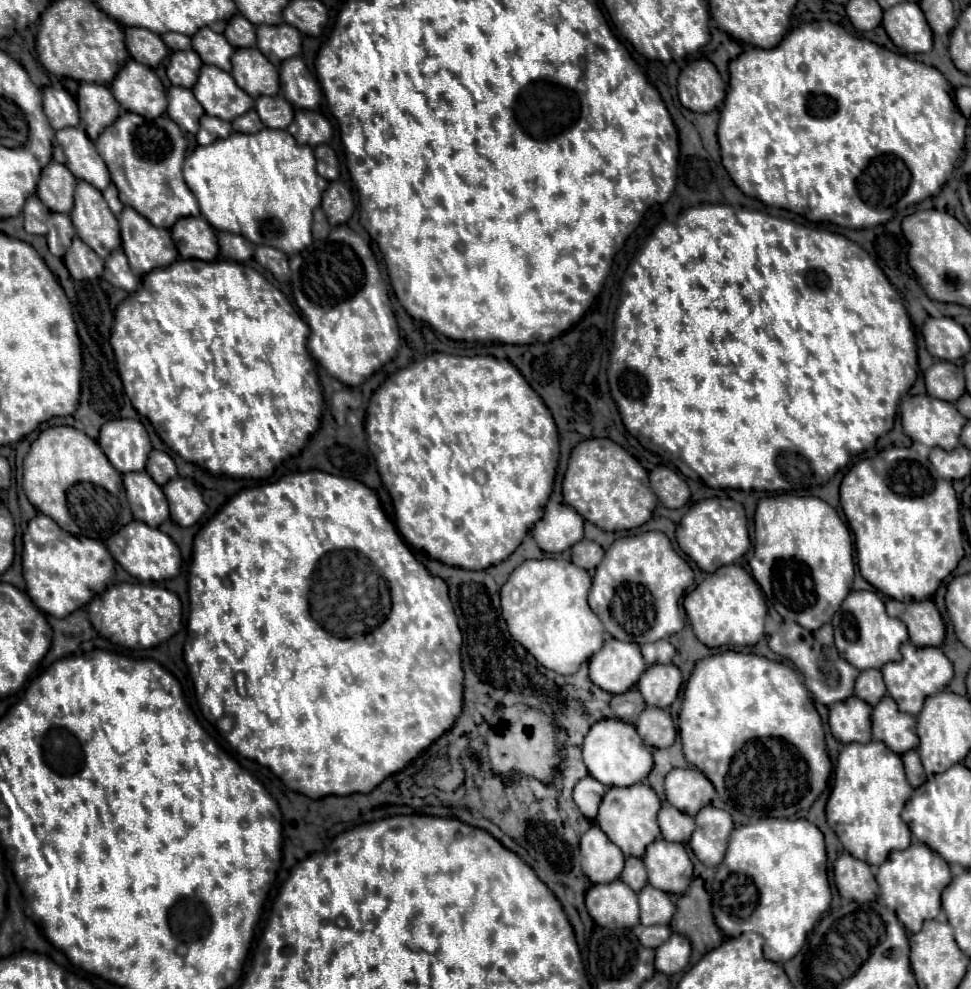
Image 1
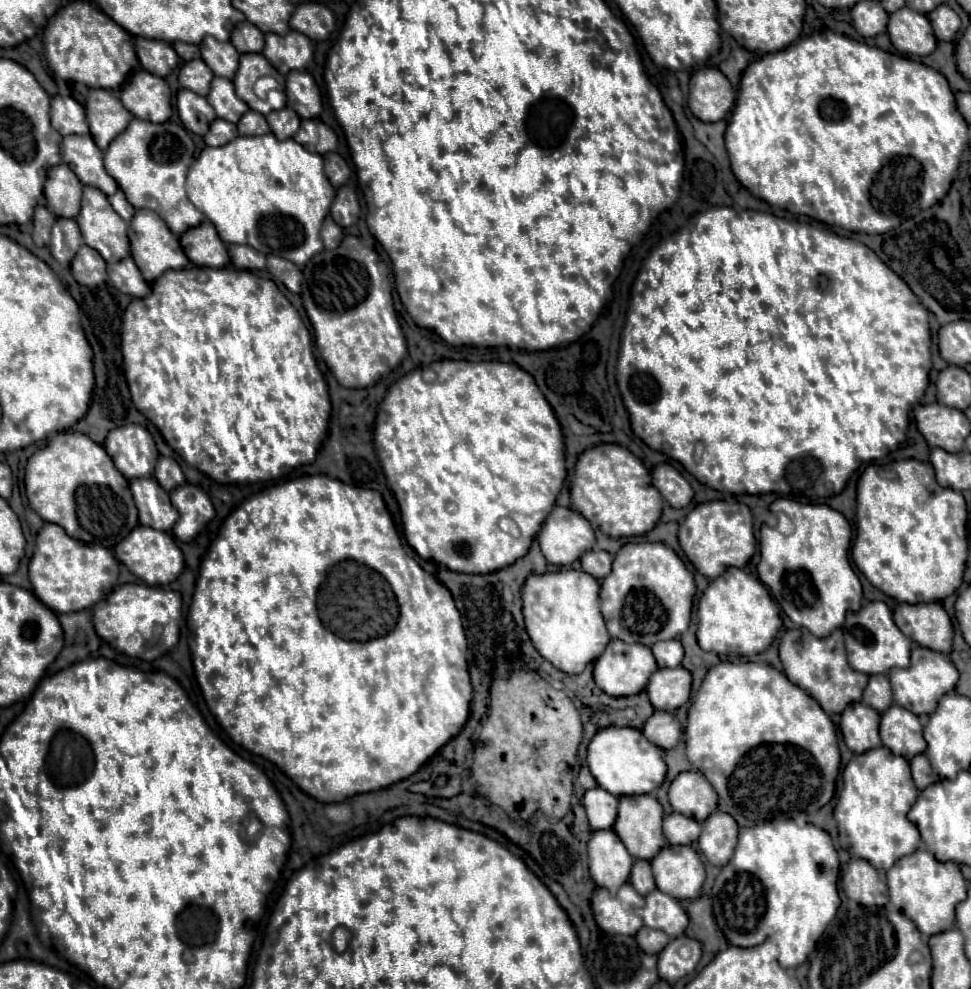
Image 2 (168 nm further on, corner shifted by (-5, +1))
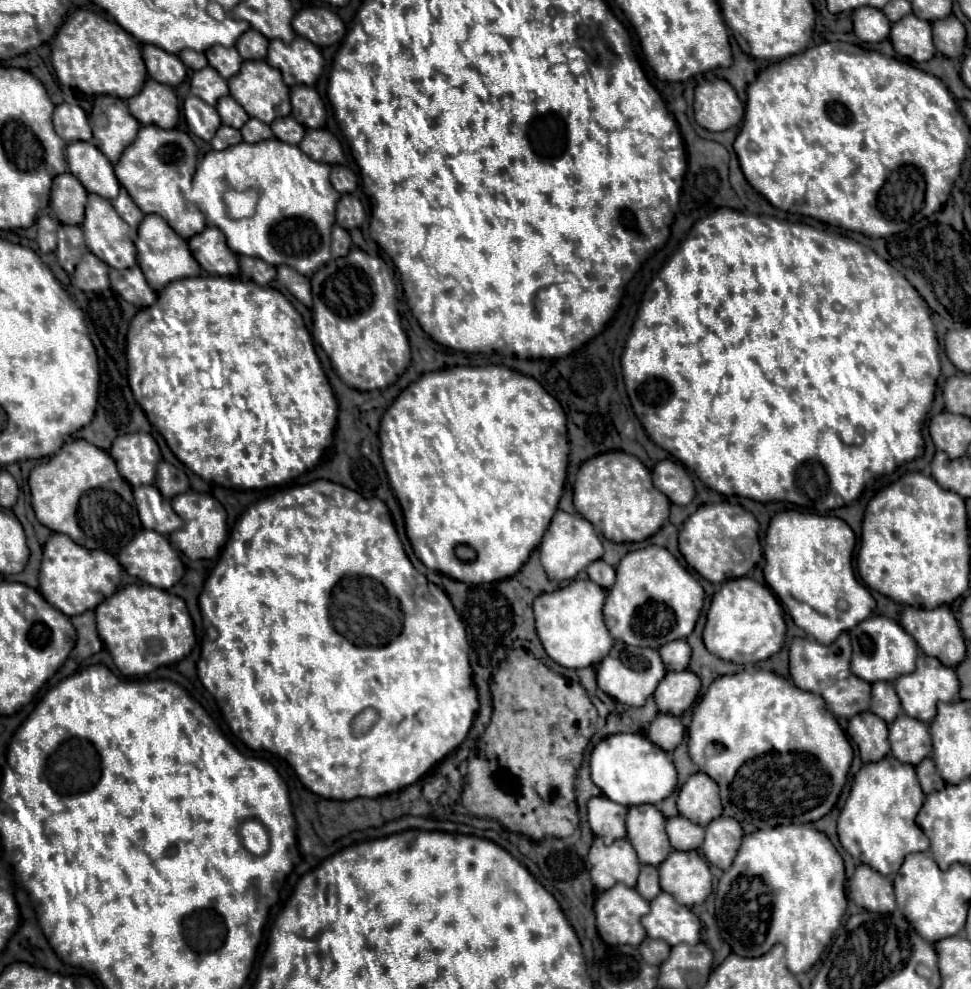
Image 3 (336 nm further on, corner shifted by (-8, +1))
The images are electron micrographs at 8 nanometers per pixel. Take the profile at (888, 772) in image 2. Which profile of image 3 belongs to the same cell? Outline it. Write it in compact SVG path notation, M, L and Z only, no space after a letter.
M891 754L881 762L865 764L851 786L851 794L839 814L837 834L841 846L859 862L871 866L883 876L895 874L907 852L927 852L929 838L915 824L915 816L923 806L923 790L915 776L915 768L897 762Z

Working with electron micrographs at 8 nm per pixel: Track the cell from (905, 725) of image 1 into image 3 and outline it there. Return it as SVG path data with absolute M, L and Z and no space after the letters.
M899 714L897 722L889 724L889 742L893 756L911 766L917 766L923 758L931 756L929 726L907 714Z

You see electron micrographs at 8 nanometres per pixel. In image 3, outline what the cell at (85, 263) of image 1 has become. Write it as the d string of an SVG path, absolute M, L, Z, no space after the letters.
M83 254L75 274L73 286L83 292L103 292L109 288L109 266L101 262L95 254Z

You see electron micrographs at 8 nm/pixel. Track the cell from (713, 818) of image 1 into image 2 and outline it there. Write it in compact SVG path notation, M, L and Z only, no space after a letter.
M716 810L702 824L698 848L712 866L722 868L730 860L730 854L734 852L736 838L738 838L736 820L730 814Z

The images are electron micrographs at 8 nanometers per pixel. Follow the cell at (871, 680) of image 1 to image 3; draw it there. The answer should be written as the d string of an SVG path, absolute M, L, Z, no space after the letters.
M875 682L873 692L871 692L871 712L877 714L881 720L891 724L899 712L901 704L897 698L897 692L891 682Z

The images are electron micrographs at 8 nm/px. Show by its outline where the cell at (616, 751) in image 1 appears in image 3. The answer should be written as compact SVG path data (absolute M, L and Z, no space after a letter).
M613 734L601 740L591 752L591 780L601 792L621 806L657 804L669 798L677 786L677 770L667 752L653 746L641 734Z

